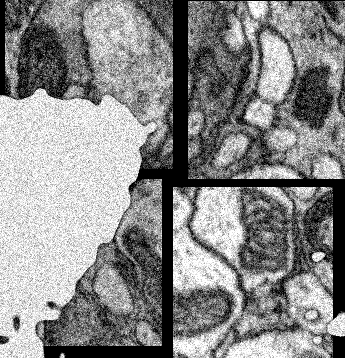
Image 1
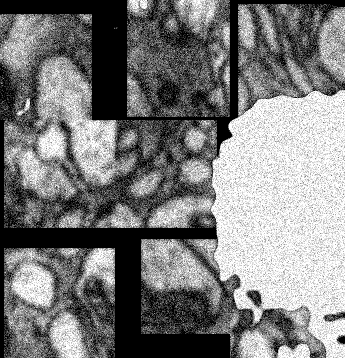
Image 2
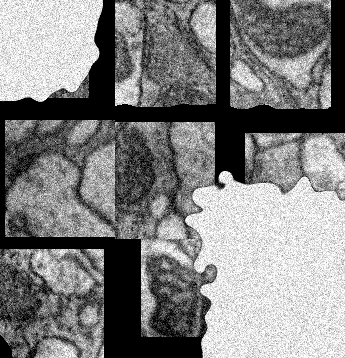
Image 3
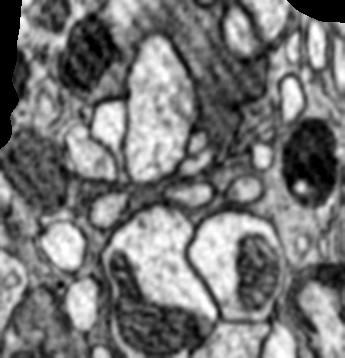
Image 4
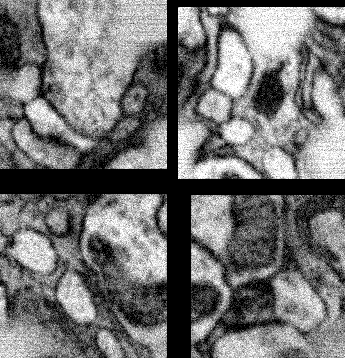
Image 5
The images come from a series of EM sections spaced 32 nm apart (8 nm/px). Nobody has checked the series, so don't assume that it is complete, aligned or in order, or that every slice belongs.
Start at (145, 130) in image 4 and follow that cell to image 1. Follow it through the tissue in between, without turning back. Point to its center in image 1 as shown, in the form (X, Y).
(136, 74)

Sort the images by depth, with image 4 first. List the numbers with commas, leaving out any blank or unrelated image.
4, 2, 3, 1, 5

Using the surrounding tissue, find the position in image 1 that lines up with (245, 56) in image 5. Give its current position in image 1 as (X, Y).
(289, 63)

